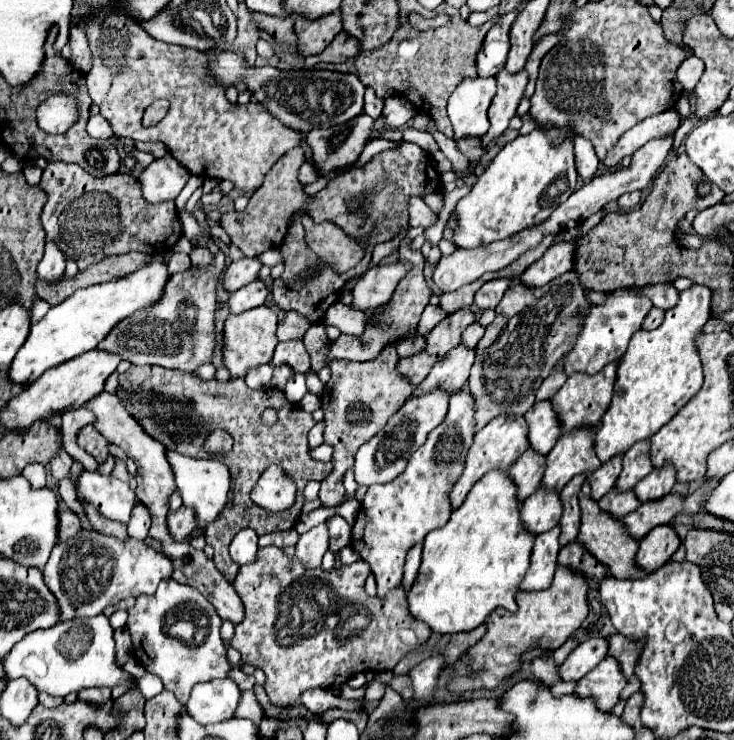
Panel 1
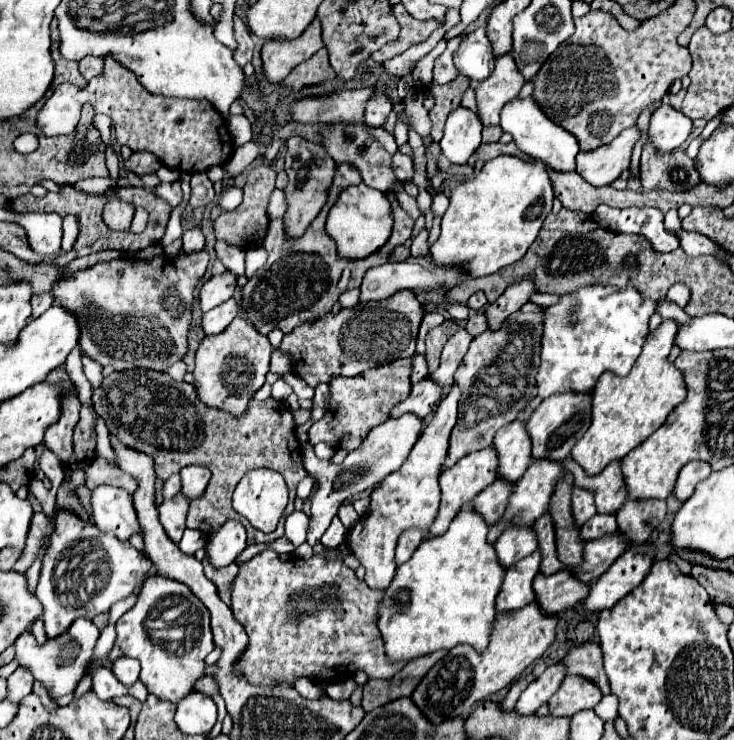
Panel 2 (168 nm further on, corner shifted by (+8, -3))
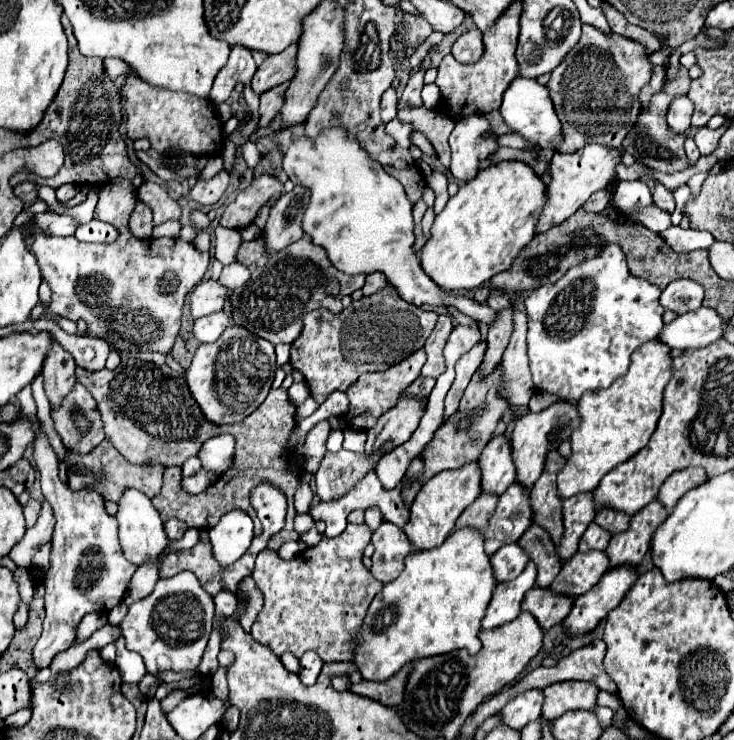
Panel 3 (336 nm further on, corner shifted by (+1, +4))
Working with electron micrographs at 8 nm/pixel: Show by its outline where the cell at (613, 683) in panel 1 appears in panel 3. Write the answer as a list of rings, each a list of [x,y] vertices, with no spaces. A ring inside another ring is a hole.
[[[555,682],[543,692],[543,718],[551,722],[569,710],[593,710],[599,688],[589,682]]]

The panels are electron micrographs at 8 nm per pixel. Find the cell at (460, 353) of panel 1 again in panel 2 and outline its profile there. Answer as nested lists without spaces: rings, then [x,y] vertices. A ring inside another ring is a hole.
[[[424,379],[420,383],[416,383],[410,391],[410,397],[402,403],[398,403],[396,407],[392,407],[390,411],[390,417],[398,417],[398,415],[404,415],[404,413],[412,413],[412,415],[418,415],[418,417],[428,417],[436,403],[440,401],[442,397],[442,387],[438,383],[434,383],[432,379]]]

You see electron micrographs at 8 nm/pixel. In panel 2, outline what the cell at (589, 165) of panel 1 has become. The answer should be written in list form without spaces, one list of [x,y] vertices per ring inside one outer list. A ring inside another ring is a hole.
[[[516,97],[510,103],[506,103],[506,107],[502,107],[502,111],[500,111],[500,127],[506,133],[510,133],[514,137],[514,143],[518,145],[518,149],[522,153],[530,155],[532,159],[540,159],[556,171],[574,171],[574,159],[576,159],[576,153],[580,151],[578,141],[574,139],[574,135],[570,135],[568,131],[564,131],[556,123],[552,123],[542,113],[538,103],[534,103],[534,97],[526,97],[526,99]]]

